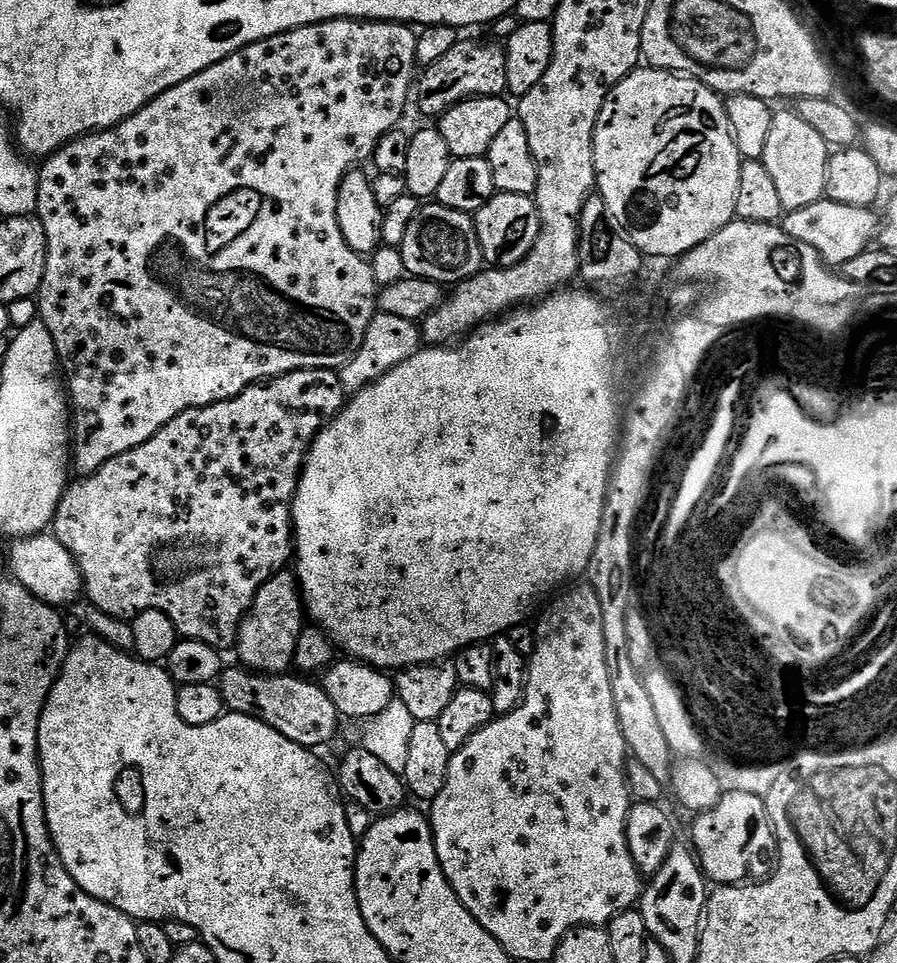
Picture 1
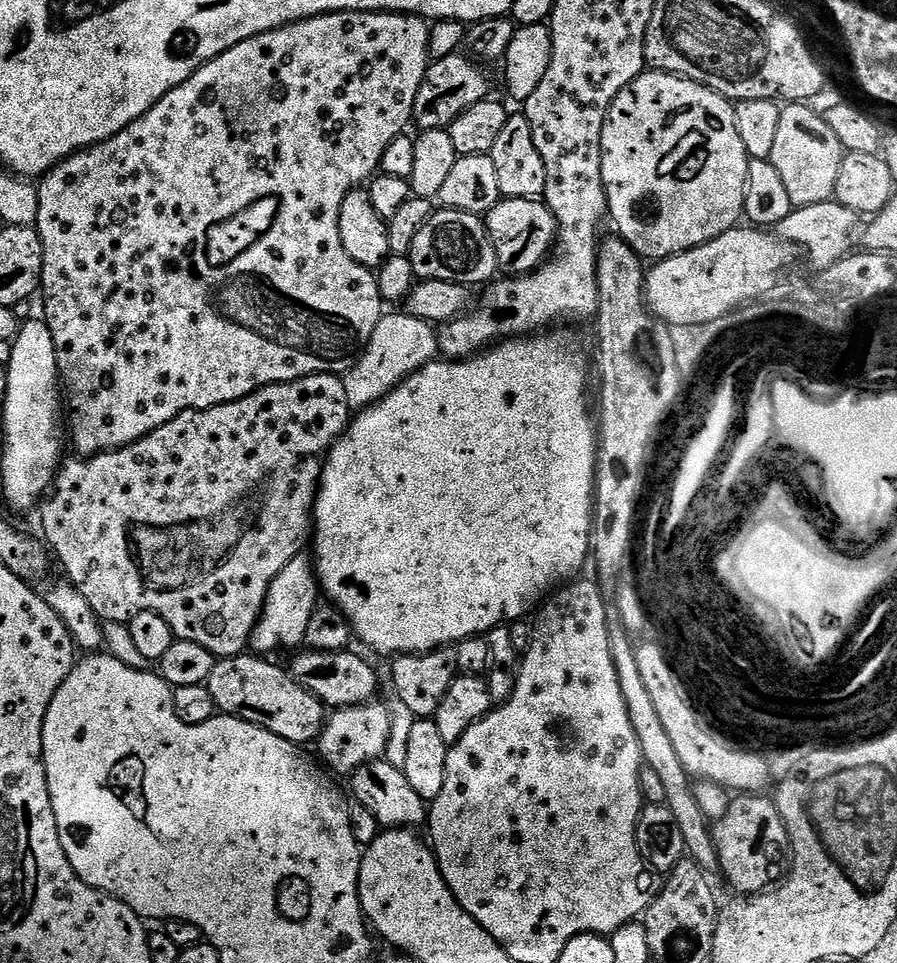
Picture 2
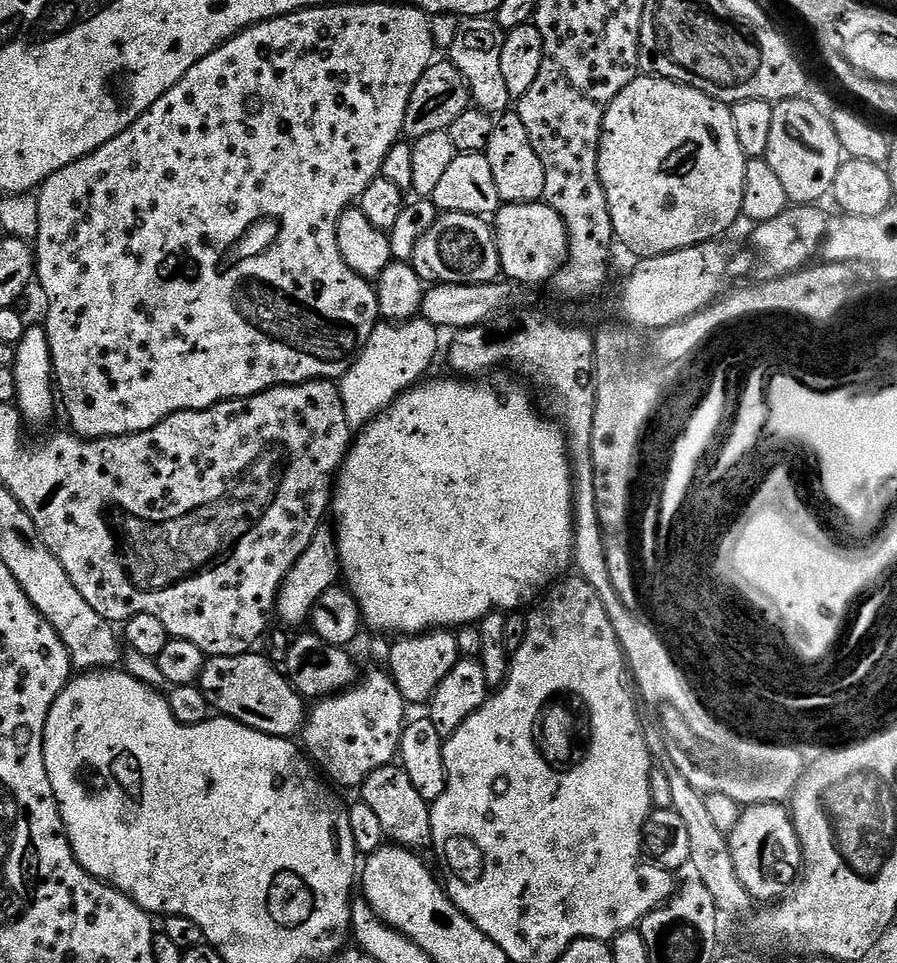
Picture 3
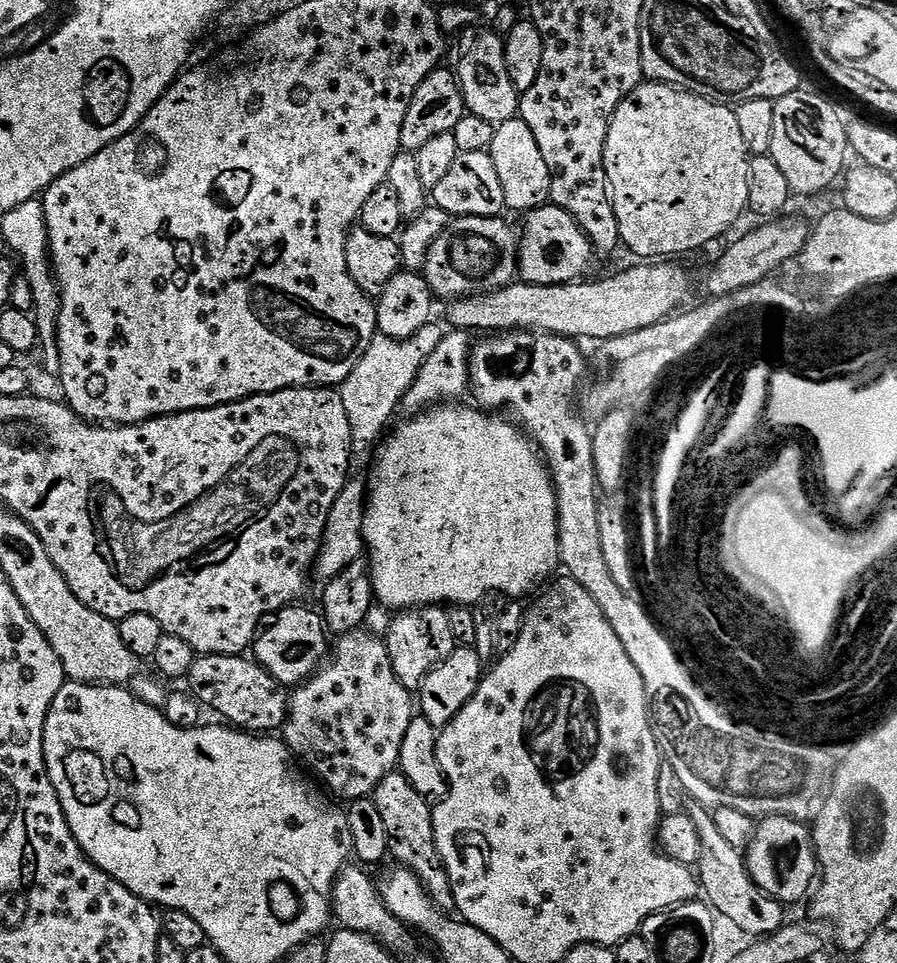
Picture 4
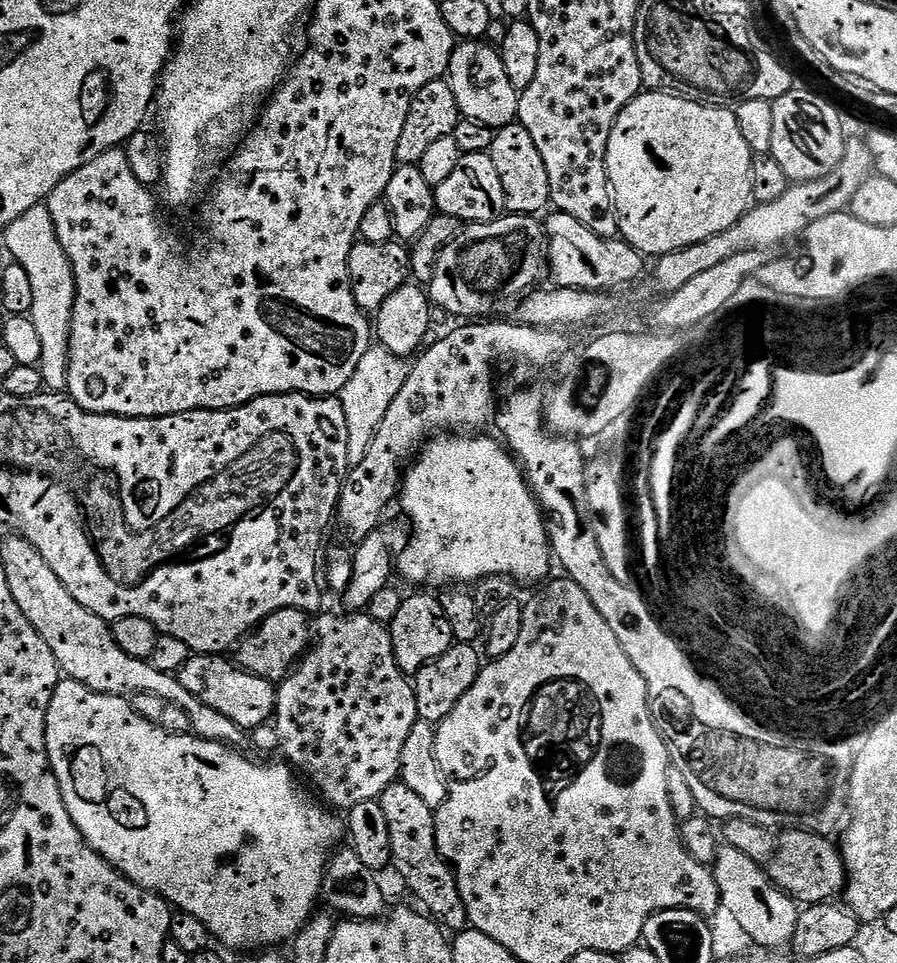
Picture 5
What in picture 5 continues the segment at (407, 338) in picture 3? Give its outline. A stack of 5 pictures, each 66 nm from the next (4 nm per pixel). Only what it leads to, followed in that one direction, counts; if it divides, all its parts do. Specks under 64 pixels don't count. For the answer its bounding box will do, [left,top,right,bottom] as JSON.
[338,346,409,469]

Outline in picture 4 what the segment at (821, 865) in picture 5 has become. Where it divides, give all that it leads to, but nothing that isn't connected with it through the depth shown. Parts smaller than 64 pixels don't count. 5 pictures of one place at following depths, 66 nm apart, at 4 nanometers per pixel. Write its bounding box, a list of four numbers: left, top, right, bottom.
[746,816,818,906]

